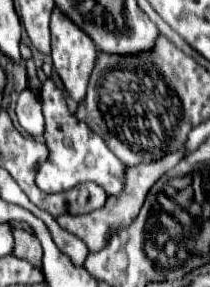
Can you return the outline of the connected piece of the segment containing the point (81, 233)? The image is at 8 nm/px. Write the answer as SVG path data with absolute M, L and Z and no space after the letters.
M181 148L181 150L177 150L177 152L171 152L171 154L163 156L163 158L157 160L157 162L139 164L139 166L129 168L129 170L127 170L127 178L125 178L125 188L123 188L121 194L109 196L103 208L93 210L93 212L89 212L89 214L79 214L79 216L69 216L69 214L65 214L65 216L57 218L59 226L65 228L65 230L69 230L71 234L79 236L79 238L87 244L89 252L99 252L99 250L103 250L103 246L107 246L107 240L111 240L111 236L113 236L117 230L127 228L127 226L137 218L137 214L139 214L139 210L141 210L141 206L143 206L143 202L145 202L145 196L147 196L147 192L151 190L151 186L183 158L183 152L185 152L185 150Z

